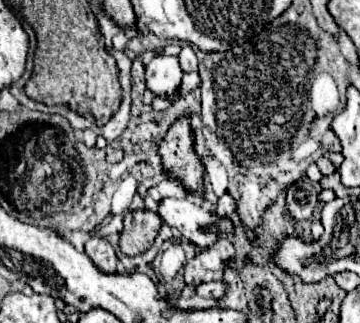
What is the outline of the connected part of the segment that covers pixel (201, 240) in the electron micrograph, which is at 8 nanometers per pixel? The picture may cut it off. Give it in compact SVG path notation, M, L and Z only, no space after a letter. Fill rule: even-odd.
M164 199L158 205L158 215L176 229L180 237L198 247L210 247L224 237L224 233L234 231L234 223L228 217L218 217L214 211L202 209L194 199Z

